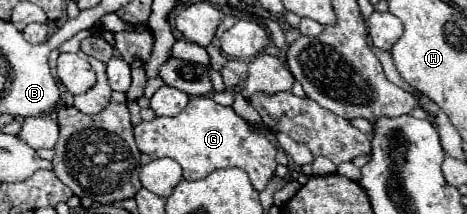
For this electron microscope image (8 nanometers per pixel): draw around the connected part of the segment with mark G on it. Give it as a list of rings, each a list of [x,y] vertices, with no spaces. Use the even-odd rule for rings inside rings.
[[[192,97],[186,109],[176,117],[154,117],[134,127],[136,145],[150,157],[172,157],[184,169],[184,179],[204,179],[214,169],[244,169],[256,191],[264,191],[276,169],[276,147],[266,133],[252,129],[232,107],[212,101],[212,97]]]

